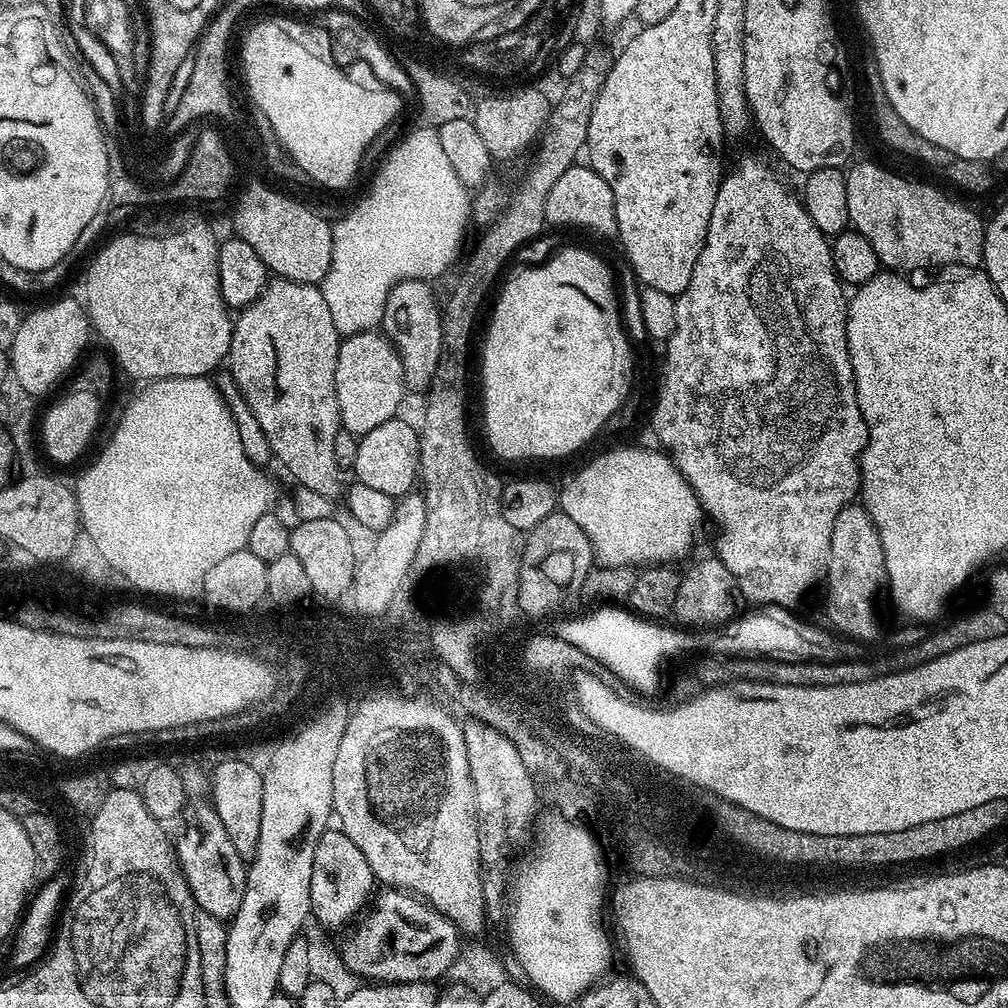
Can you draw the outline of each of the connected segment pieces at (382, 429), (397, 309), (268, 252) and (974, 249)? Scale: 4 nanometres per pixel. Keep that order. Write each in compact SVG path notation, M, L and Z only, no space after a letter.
M393 418L382 422L382 426L374 426L364 436L359 437L358 458L354 469L355 479L361 484L371 486L381 494L393 498L405 496L413 491L420 471L420 434L415 427L411 428L401 418Z
M402 280L393 285L386 298L382 332L392 341L400 356L404 382L409 389L428 389L438 368L438 354L442 350L442 308L438 300L436 304L432 287L426 280Z
M255 187L240 206L239 219L234 223L235 235L262 258L273 277L296 280L299 284L319 285L326 278L332 261L332 230L330 224L304 211L304 202L293 198L280 199Z
M855 164L844 177L848 222L874 246L874 254L878 254L885 269L912 274L908 272L915 268L940 268L943 264L976 266L983 261L986 224L974 209L951 200L932 184L907 180L880 164Z

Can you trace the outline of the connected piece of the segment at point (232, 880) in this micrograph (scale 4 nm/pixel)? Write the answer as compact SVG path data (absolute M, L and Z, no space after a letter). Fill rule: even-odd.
M211 803L184 805L182 821L184 833L174 844L180 871L188 881L188 889L196 899L199 911L209 912L227 921L236 915L238 906L242 906L242 894L248 885L246 861L234 850L234 842L230 842L230 834L226 834L226 826L222 826L222 818L218 818Z

